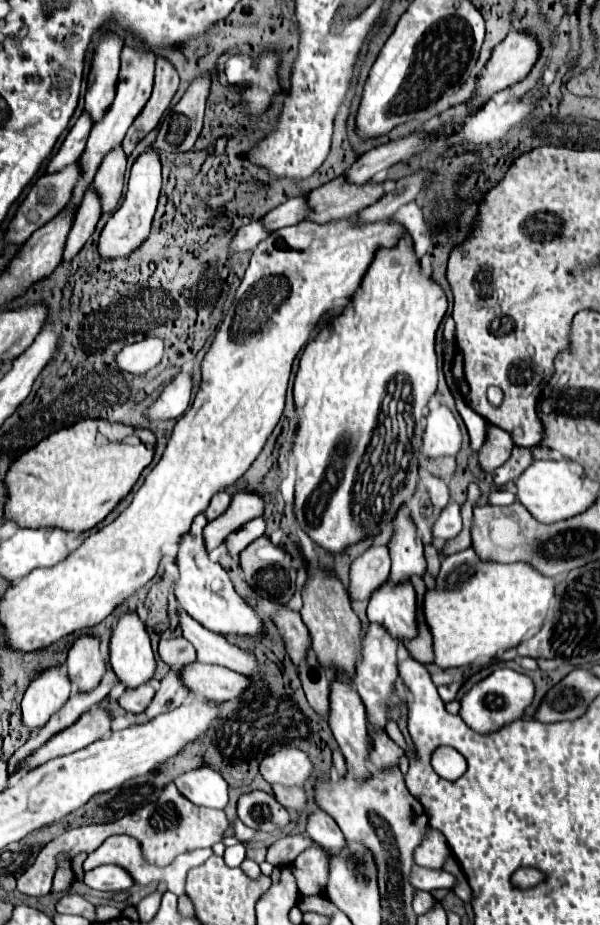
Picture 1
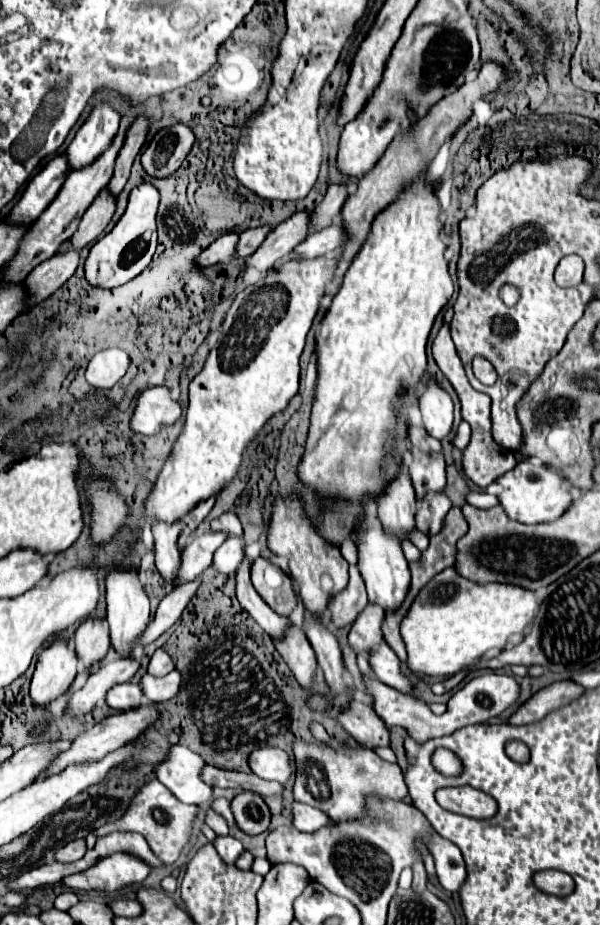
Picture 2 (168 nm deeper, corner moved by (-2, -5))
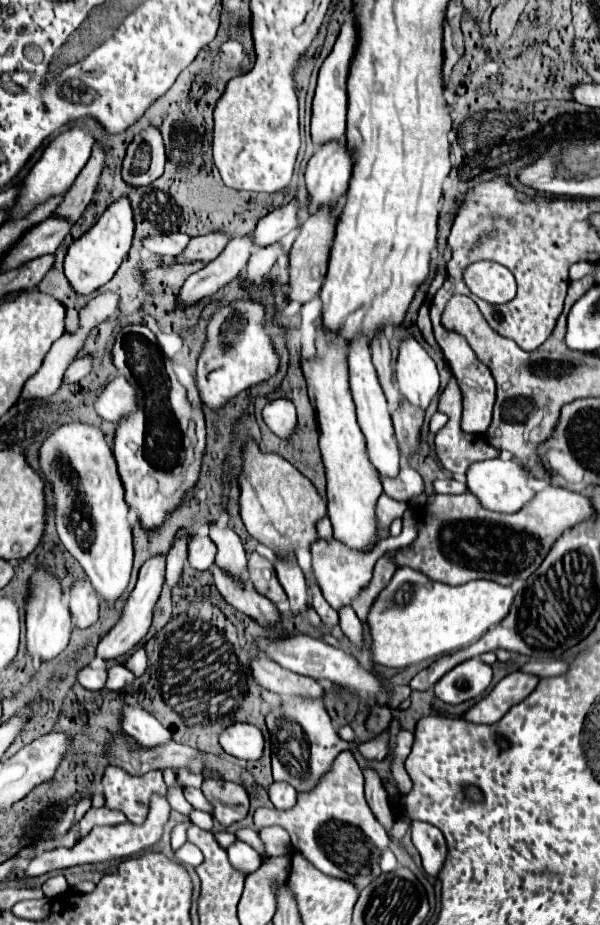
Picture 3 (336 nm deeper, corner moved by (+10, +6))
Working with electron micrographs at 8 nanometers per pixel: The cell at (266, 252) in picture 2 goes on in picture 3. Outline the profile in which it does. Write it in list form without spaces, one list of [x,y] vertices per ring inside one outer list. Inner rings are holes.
[[[252,234],[230,240],[216,260],[208,262],[202,270],[188,276],[180,290],[180,308],[192,306],[200,298],[208,298],[216,294],[220,288],[224,288],[246,268],[254,250],[256,244]]]

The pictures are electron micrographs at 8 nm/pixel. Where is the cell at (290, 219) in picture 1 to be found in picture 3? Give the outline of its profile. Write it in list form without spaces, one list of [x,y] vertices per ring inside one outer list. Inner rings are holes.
[[[214,232],[214,234],[192,238],[184,254],[178,256],[178,260],[200,260],[208,264],[226,248],[228,242],[230,242],[230,236],[226,232],[218,232],[218,234]]]

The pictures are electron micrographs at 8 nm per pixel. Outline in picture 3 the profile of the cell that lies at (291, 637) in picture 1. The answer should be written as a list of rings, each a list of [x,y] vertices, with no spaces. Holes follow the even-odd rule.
[[[216,522],[208,524],[210,538],[218,546],[216,554],[216,566],[222,568],[228,576],[234,576],[234,580],[242,582],[242,572],[246,568],[246,552],[242,548],[240,536],[232,528],[220,528]]]

